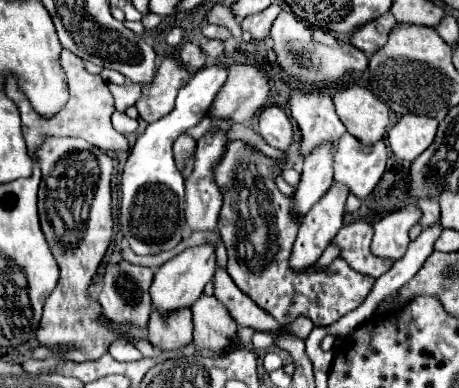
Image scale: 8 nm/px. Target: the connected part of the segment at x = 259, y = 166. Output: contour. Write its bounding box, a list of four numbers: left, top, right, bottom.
[214,140,374,326]

